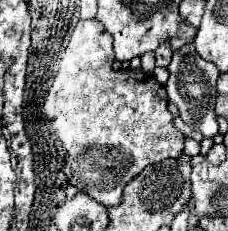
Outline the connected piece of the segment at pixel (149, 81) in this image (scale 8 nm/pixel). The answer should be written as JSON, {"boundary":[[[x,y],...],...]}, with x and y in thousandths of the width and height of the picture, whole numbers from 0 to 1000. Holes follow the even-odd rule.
{"boundary":[[[145,78],[127,234],[118,372],[101,407],[101,528],[118,597],[145,632],[154,779],[171,831],[189,831],[189,805],[250,788],[259,771],[250,797],[311,797],[346,831],[417,857],[434,883],[513,892],[531,874],[548,797],[583,779],[636,719],[724,684],[785,684],[803,667],[811,589],[759,537],[759,494],[732,468],[732,407],[715,364],[697,364],[671,320],[636,320],[627,303],[496,303],[487,277],[504,251],[487,156],[452,147],[452,113],[417,78]],[[496,580],[504,615],[478,623]]]}

